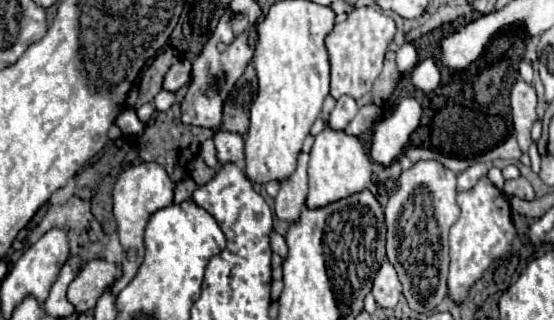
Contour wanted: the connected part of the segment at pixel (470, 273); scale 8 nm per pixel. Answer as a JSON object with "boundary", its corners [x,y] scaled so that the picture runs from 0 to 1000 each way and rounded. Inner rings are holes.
{"boundary":[[[875,544],[850,594],[829,600],[825,638],[832,650],[829,688],[810,725],[814,831],[810,831],[810,919],[821,944],[843,931],[847,894],[872,863],[883,825],[919,794],[922,750],[930,744],[930,706],[922,694],[922,644],[908,594],[901,594]]]}

